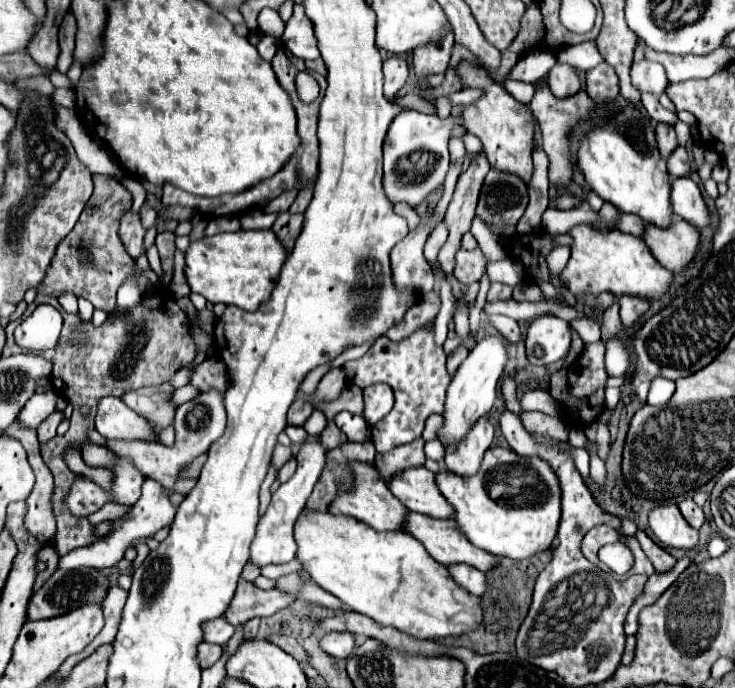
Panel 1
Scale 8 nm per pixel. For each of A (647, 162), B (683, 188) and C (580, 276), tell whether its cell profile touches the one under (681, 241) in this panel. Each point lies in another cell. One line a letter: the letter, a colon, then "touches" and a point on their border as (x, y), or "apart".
A: touches (662, 227)
B: touches (686, 221)
C: touches (654, 256)

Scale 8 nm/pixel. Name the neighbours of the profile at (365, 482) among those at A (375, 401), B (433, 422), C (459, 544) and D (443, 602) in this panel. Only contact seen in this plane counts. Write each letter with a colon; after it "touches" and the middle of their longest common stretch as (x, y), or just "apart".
A: apart
B: apart
C: touches (406, 521)
D: touches (364, 523)

